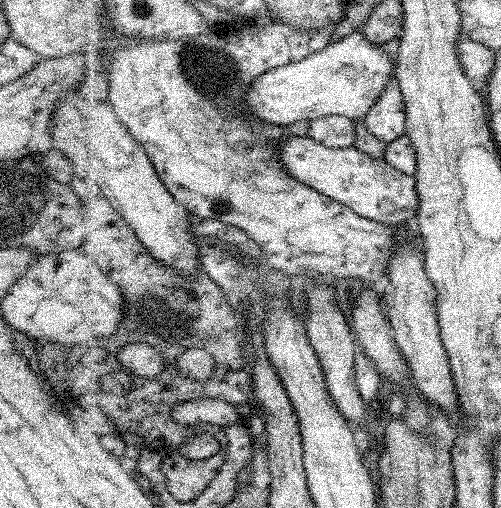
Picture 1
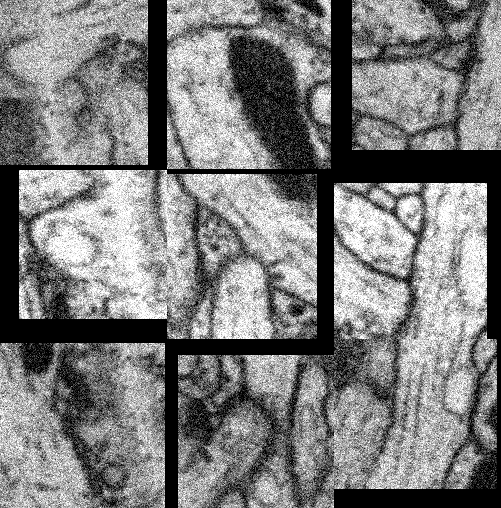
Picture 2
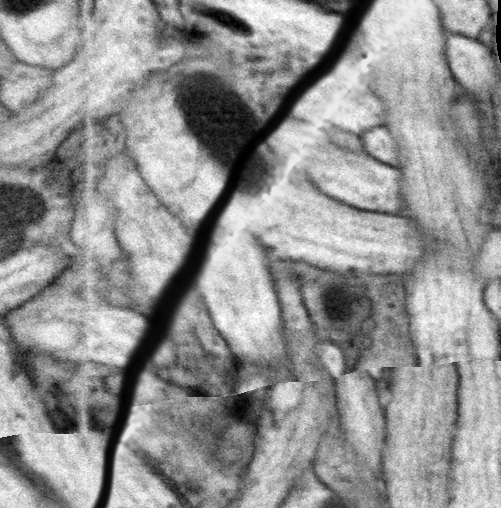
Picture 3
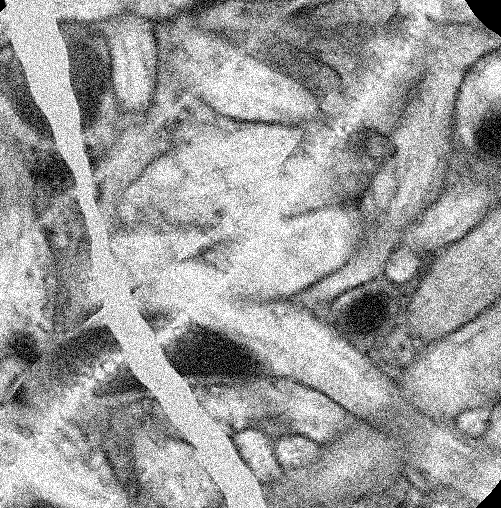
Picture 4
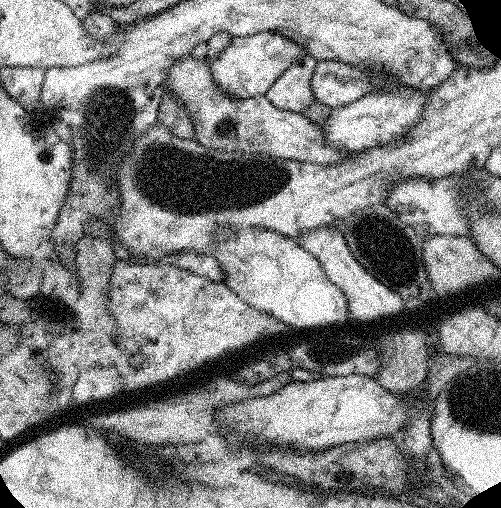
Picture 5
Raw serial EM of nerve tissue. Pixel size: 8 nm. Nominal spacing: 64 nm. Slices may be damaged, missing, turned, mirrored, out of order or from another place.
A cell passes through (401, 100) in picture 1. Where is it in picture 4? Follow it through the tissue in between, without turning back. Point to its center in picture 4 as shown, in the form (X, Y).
(258, 450)

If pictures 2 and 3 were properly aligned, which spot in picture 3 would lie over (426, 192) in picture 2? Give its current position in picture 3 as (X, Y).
(385, 118)

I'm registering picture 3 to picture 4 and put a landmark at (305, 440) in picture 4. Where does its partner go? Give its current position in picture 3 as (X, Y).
(387, 162)

